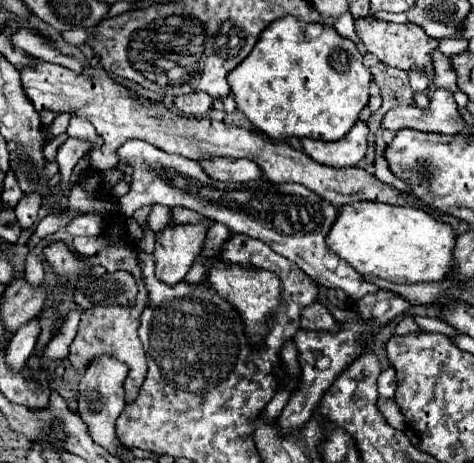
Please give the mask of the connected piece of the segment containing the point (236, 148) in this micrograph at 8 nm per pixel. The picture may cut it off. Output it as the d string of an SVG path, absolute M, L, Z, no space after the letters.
M34 59L34 61L38 63L38 67L22 69L20 75L22 75L22 85L28 93L28 99L32 101L36 111L52 109L56 115L68 111L72 115L86 117L96 127L96 133L104 139L104 145L100 147L100 151L92 151L92 157L90 157L94 171L116 167L118 147L122 147L124 141L128 139L142 139L162 151L176 153L192 161L200 161L208 157L250 159L262 169L262 175L266 179L274 183L290 183L290 181L300 183L336 207L342 207L354 201L378 201L378 203L398 203L398 205L418 207L418 199L402 197L396 189L384 185L382 181L368 175L360 167L336 169L336 167L320 165L312 161L304 151L292 149L286 143L270 143L254 131L248 131L236 125L226 125L212 119L180 117L178 113L158 103L142 105L136 101L136 95L132 91L128 91L122 83L114 81L104 69L84 67L82 73L76 73L66 67L52 65L40 59Z

